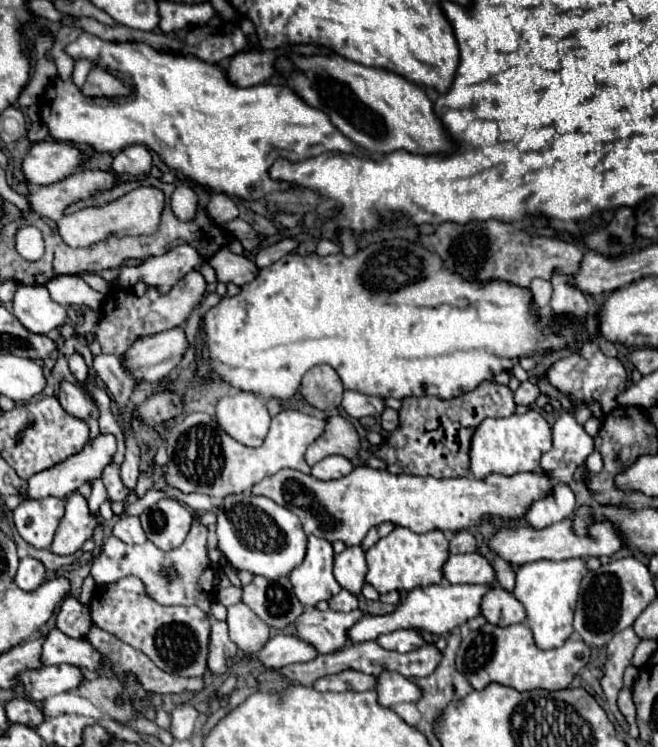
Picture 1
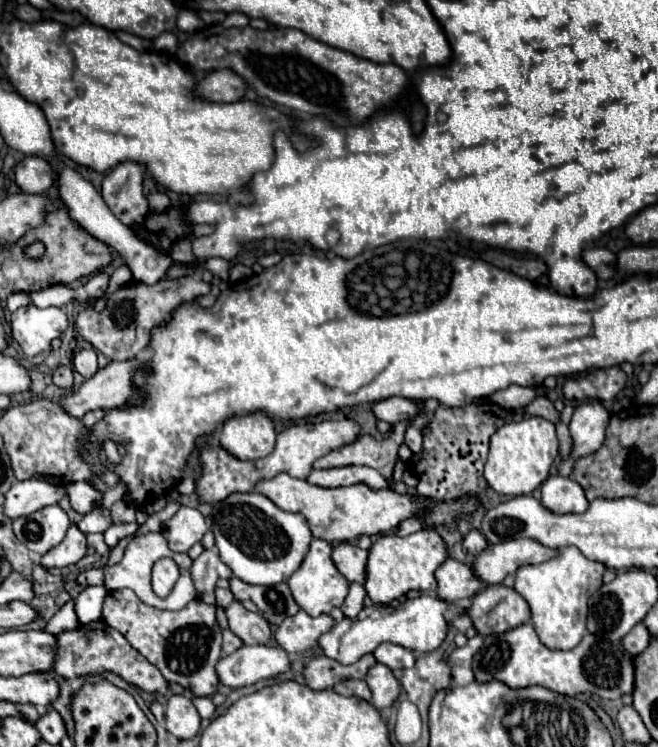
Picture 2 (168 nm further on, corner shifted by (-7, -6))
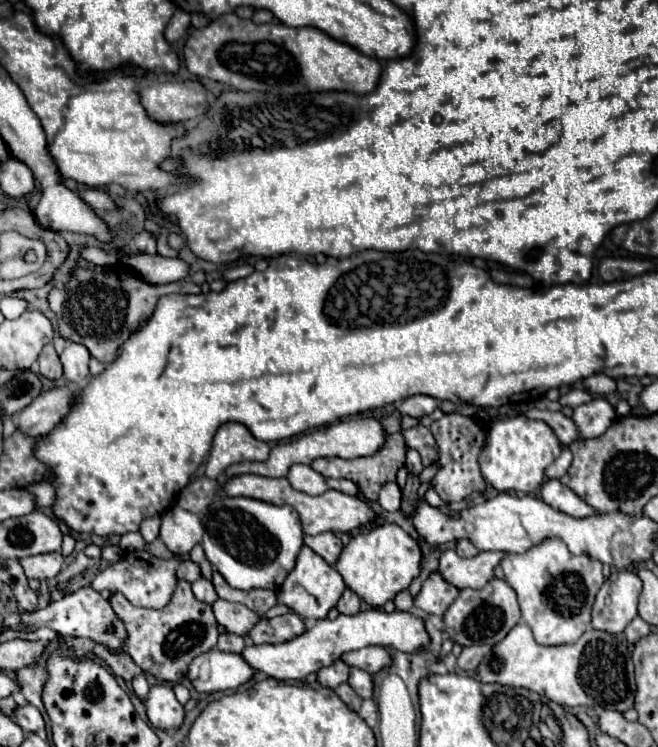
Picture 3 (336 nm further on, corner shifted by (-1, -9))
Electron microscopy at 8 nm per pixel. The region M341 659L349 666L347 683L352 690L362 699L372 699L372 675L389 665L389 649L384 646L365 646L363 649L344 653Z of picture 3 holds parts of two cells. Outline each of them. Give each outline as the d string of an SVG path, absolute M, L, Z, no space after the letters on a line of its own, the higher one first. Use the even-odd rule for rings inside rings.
M365 646L363 649L346 652L341 656L342 662L349 667L360 668L368 674L376 674L390 663L389 649L384 646Z
M349 667L349 676L347 683L352 690L362 699L372 699L374 683L373 676L360 670L360 668Z

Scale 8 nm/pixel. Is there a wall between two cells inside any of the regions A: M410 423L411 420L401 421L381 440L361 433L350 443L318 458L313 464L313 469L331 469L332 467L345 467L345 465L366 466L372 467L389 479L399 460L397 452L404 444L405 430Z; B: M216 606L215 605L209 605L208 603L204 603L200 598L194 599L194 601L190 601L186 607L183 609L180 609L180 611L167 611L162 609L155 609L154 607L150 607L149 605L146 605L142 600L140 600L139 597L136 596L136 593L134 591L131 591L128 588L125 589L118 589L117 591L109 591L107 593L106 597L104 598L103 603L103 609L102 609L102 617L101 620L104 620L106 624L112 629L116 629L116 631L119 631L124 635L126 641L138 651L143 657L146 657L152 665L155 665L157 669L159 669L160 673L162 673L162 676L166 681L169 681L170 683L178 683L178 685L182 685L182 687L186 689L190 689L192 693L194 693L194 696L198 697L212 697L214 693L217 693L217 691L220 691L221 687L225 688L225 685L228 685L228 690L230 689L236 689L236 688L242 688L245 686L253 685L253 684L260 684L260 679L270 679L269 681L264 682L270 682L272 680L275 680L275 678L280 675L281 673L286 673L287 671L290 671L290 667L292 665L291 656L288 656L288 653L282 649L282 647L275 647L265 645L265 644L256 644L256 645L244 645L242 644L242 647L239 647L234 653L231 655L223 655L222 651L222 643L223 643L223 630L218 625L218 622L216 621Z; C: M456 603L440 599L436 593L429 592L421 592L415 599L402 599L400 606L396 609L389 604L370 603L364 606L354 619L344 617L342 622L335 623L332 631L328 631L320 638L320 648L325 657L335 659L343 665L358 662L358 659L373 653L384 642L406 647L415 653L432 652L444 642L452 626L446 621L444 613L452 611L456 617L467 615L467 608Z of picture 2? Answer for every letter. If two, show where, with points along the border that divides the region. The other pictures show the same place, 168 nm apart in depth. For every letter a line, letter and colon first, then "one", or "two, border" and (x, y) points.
A: one
B: two, border (223, 655), (217, 661), (215, 667), (221, 686)
C: one

